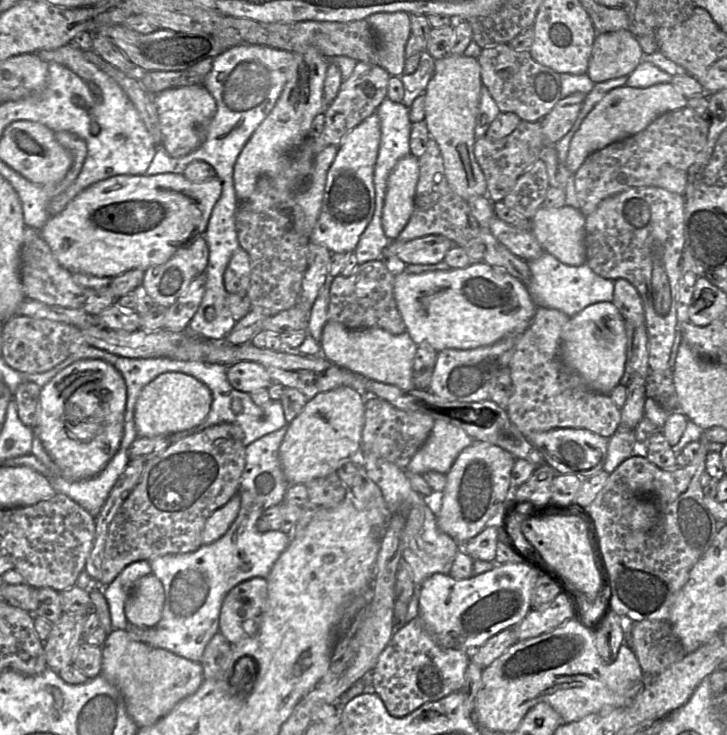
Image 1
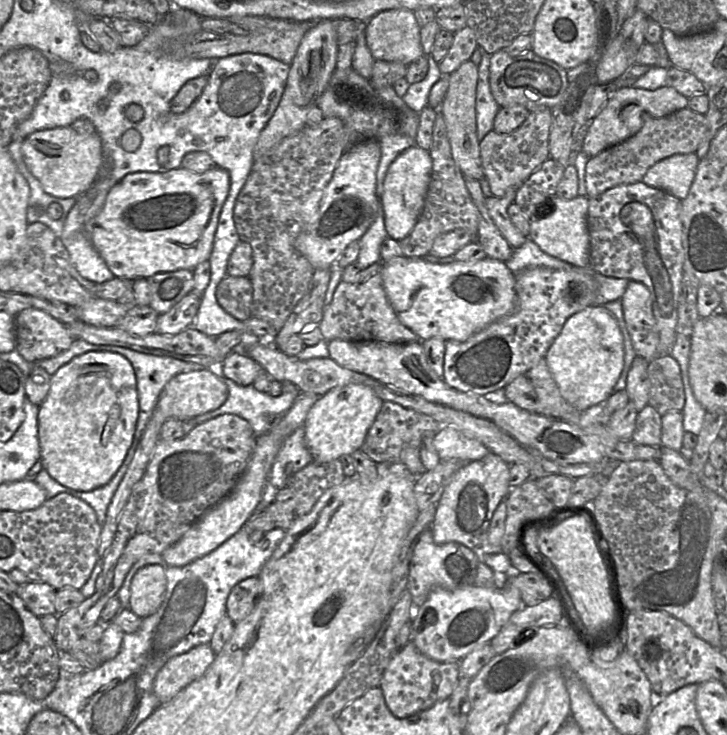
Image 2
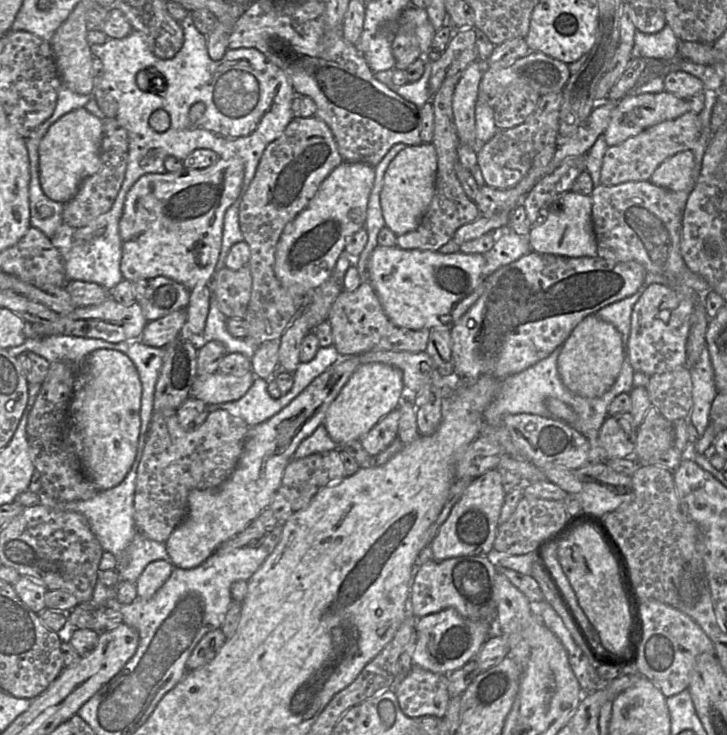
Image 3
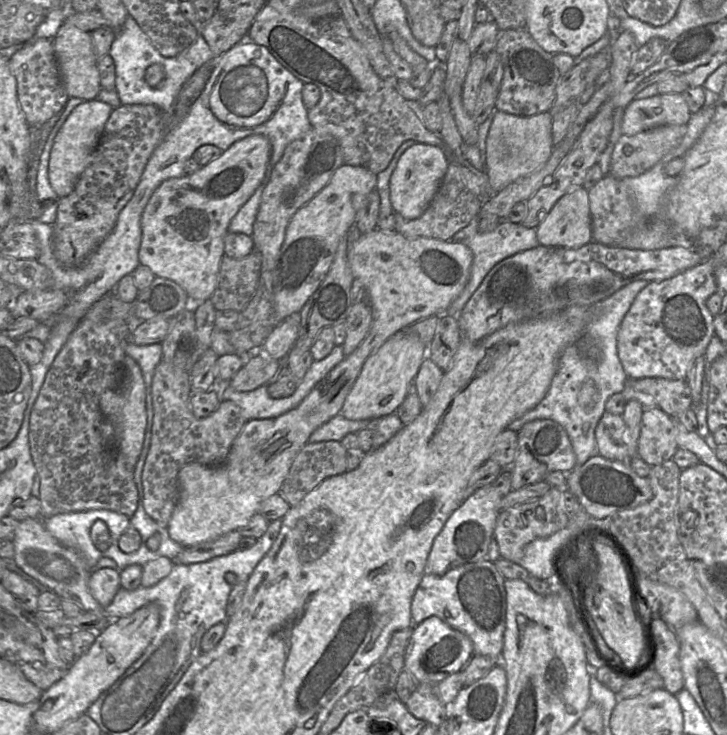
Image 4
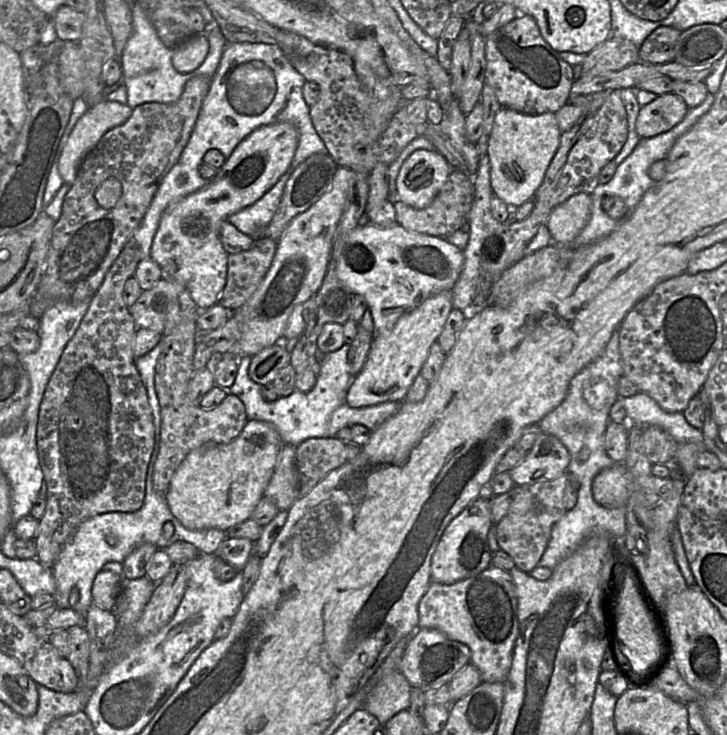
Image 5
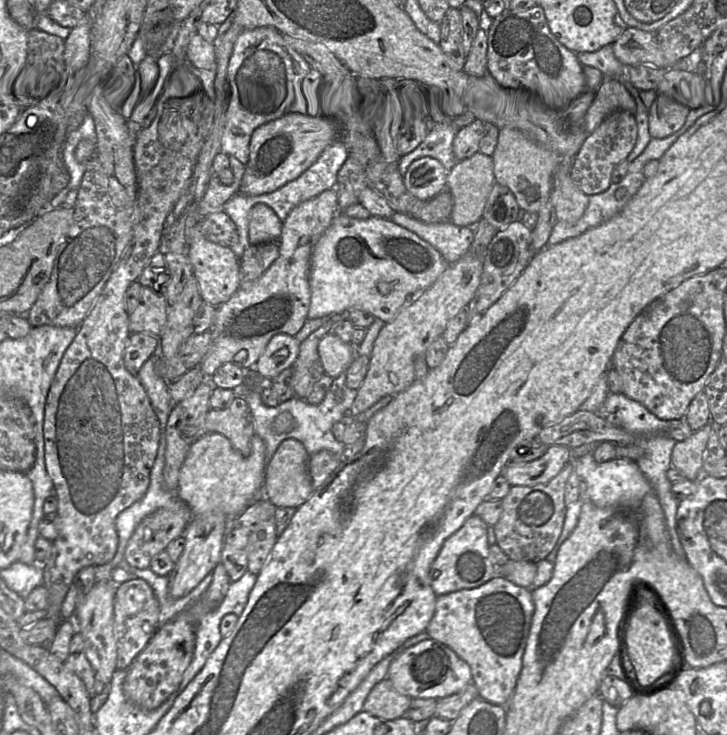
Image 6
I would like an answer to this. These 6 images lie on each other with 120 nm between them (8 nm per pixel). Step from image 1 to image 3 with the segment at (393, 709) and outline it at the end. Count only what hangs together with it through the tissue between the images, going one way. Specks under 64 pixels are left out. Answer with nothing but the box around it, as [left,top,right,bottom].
[394,664,451,717]

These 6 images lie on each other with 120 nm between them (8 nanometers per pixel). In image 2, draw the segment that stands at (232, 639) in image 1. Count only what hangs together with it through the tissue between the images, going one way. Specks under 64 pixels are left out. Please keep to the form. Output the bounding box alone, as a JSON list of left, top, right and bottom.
[226,576,262,624]

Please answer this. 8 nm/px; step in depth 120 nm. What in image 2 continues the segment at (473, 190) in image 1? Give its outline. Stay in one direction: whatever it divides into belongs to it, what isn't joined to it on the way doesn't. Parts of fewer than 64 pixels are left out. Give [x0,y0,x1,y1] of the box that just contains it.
[437,60,484,181]

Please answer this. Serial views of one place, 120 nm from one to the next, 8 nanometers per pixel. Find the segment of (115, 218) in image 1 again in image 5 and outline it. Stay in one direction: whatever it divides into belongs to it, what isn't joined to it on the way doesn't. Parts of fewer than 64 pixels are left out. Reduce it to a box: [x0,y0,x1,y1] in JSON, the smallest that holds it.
[149,122,298,312]

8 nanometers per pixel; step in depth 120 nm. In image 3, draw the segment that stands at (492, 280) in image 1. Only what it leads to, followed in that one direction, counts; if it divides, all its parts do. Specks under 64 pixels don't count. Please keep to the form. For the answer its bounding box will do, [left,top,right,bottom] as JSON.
[369,246,485,330]

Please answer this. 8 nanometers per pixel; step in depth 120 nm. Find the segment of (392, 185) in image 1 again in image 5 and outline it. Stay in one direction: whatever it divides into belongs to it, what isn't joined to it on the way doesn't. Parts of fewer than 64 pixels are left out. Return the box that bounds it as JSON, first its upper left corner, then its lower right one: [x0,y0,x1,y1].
[396,150,451,209]

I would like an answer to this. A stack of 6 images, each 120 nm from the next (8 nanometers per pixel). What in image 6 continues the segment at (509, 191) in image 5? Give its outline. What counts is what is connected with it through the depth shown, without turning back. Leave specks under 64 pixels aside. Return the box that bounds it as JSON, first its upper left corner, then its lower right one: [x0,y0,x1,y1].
[491,127,560,214]

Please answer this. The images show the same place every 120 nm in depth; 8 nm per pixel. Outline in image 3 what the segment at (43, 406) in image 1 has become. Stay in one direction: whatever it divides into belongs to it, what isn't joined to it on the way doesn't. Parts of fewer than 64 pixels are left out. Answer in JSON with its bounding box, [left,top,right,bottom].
[67,349,142,490]

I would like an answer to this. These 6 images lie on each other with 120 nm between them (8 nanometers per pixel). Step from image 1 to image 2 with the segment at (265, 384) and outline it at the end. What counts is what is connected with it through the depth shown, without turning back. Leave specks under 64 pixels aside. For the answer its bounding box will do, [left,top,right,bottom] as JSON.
[221,351,265,386]

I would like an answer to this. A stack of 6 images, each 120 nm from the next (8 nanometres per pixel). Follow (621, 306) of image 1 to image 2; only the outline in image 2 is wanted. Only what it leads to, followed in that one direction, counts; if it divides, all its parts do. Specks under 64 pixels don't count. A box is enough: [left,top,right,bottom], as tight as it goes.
[620,281,659,362]

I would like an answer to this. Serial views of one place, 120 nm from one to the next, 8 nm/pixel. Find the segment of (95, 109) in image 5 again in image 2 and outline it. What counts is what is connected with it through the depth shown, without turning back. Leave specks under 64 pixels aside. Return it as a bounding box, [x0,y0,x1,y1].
[21,126,103,198]

